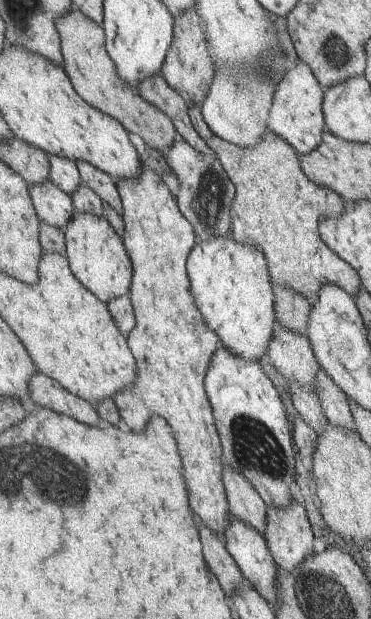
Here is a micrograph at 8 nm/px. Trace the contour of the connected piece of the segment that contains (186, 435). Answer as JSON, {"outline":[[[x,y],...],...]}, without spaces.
{"outline":[[[143,165],[143,174],[139,178],[119,180],[117,184],[124,203],[122,216],[126,232],[123,240],[134,264],[130,298],[137,324],[128,342],[137,360],[139,374],[137,374],[135,384],[115,394],[114,402],[117,402],[123,420],[129,424],[131,430],[137,430],[137,432],[147,430],[151,418],[155,416],[161,416],[170,423],[177,442],[180,444],[181,458],[185,466],[185,480],[187,480],[187,488],[191,496],[191,507],[203,524],[211,528],[211,532],[223,535],[231,522],[229,496],[227,496],[223,481],[224,449],[216,427],[214,410],[205,387],[207,370],[221,342],[215,330],[205,322],[191,292],[186,264],[196,246],[196,231],[191,222],[188,222],[182,214],[177,197],[171,194],[169,186],[163,180],[159,180],[159,174],[153,172],[149,166]]]}

